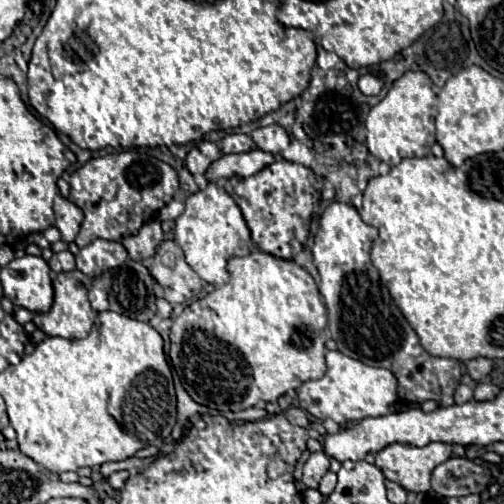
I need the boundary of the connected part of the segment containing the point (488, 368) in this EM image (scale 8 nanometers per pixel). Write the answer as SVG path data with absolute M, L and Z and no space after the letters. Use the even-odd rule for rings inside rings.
M474 358L474 360L470 360L466 364L466 370L468 370L472 380L482 382L492 372L492 360L488 360L488 358Z

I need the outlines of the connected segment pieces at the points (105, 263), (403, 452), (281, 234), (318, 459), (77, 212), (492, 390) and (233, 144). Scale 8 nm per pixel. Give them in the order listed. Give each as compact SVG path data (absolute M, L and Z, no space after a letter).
M92 240L92 244L80 248L76 254L76 266L86 276L98 276L108 268L116 268L128 260L128 252L122 242L114 240Z
M432 442L424 448L410 444L388 444L376 454L376 466L384 476L398 482L408 492L428 492L432 468L452 456L452 446L444 442Z
M276 160L254 176L234 176L228 182L234 194L238 194L234 196L234 202L240 206L252 232L252 240L258 244L260 250L282 258L292 258L296 252L302 250L302 244L308 236L304 222L310 220L314 202L320 200L322 192L322 184L310 168L288 160Z
M314 452L310 454L308 462L304 464L304 476L302 476L302 482L308 486L308 488L318 488L318 482L320 478L328 472L330 468L330 460L324 452Z
M56 196L54 212L56 212L56 228L60 230L62 240L72 242L80 230L82 220L84 220L82 210L76 204L72 204L68 198Z
M478 384L474 390L476 400L492 400L492 396L498 396L500 388L494 384Z
M226 134L220 146L224 154L236 154L236 152L250 152L254 148L254 142L246 134Z

